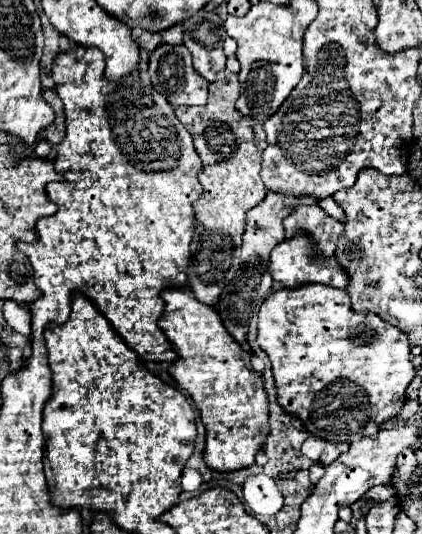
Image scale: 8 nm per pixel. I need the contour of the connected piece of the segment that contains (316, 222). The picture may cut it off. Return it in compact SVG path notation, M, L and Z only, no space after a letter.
M319 202L315 204L299 204L285 220L283 220L287 236L291 232L311 232L315 240L319 240L319 252L323 256L333 256L337 248L337 240L343 234L343 224L333 220Z

